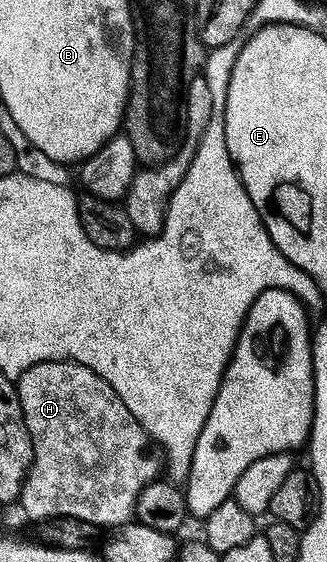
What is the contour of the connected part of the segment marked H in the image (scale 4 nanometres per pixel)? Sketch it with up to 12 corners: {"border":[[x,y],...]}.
{"border":[[96,371],[16,378],[34,523],[131,520],[150,434]]}

